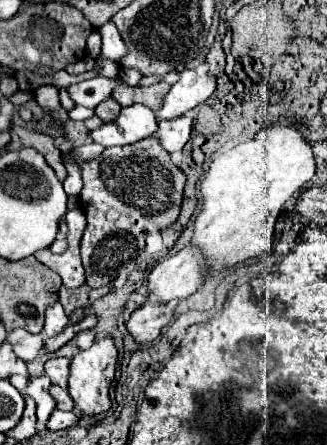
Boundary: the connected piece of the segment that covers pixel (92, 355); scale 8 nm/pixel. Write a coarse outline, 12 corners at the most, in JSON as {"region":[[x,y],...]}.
{"region":[[95,341],[71,361],[75,411],[99,415],[111,407],[117,349]]}

